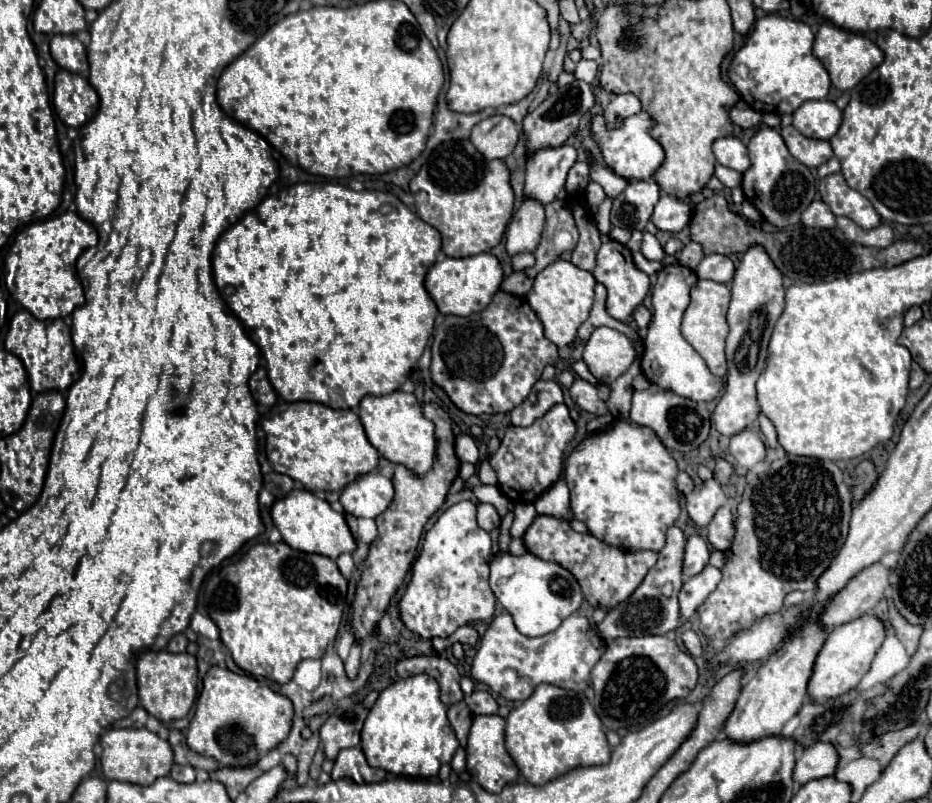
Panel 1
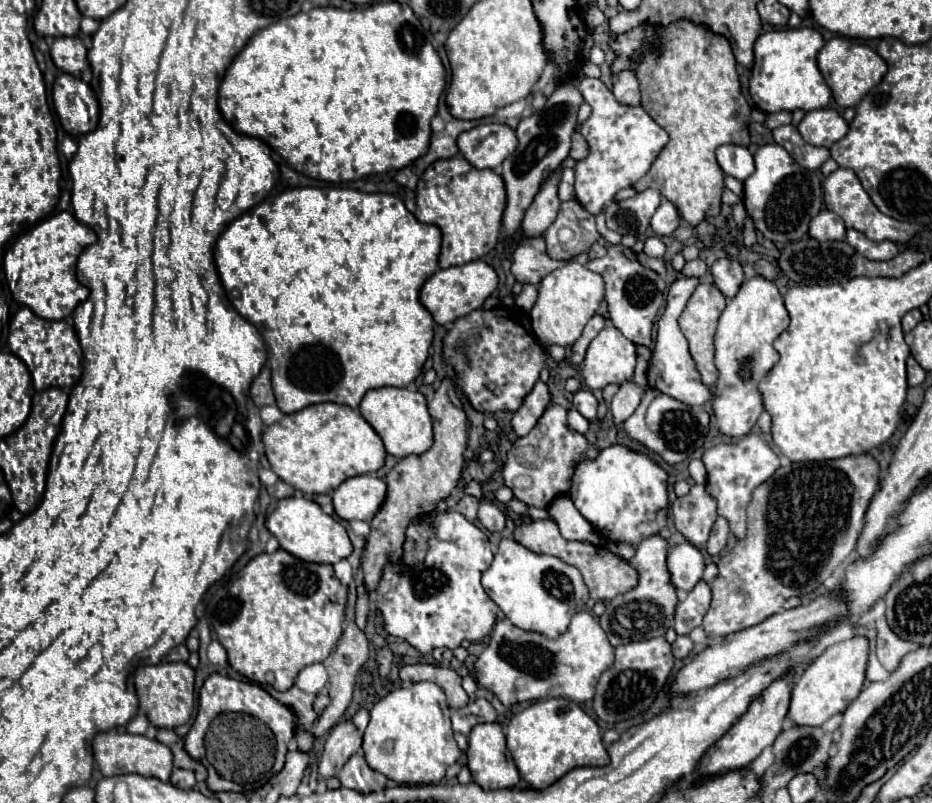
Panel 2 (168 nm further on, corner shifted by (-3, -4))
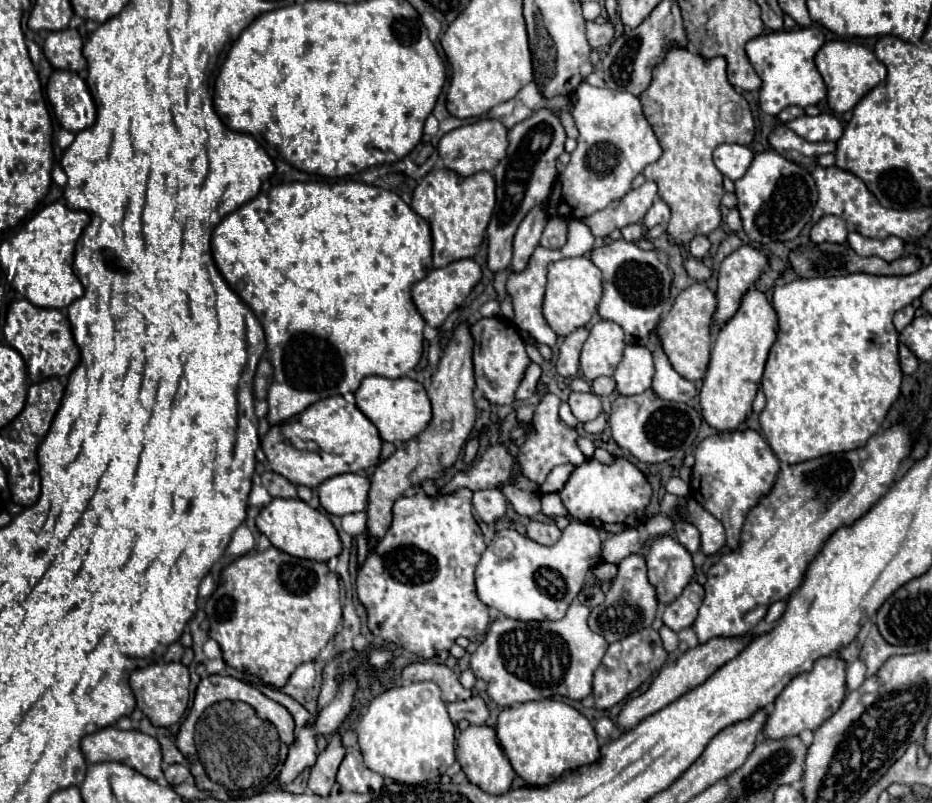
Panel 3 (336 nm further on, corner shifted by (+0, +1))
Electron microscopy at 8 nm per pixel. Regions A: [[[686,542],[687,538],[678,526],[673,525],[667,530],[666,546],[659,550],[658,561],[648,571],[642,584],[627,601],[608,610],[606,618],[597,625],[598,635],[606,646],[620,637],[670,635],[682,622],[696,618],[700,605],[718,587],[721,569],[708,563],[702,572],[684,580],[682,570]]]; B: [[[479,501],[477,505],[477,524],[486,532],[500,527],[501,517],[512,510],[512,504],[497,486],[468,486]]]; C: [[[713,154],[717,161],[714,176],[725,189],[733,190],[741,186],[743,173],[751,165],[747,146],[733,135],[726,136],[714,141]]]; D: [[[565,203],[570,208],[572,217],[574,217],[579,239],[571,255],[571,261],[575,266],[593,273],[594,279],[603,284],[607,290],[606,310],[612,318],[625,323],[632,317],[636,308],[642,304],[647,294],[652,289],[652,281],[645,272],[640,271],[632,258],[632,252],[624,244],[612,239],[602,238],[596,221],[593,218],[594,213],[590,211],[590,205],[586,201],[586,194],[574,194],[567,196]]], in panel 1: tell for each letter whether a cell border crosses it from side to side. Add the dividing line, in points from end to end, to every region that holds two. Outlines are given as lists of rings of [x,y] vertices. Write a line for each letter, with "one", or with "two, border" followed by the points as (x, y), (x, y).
A: two, border (684, 580), (678, 595), (679, 614), (682, 621)
B: two, border (479, 503), (491, 503), (501, 516)
C: two, border (717, 163), (719, 162), (742, 173)
D: two, border (602, 238), (597, 251), (593, 273)

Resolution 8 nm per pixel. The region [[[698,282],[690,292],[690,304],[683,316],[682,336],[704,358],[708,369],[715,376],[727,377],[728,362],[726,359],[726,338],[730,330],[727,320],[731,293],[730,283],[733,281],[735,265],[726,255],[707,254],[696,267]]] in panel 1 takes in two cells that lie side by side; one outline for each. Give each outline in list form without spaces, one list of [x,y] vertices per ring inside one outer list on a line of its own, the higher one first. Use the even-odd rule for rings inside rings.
[[[707,254],[696,267],[698,279],[709,279],[713,282],[730,285],[735,273],[733,261],[726,255]]]
[[[698,279],[690,292],[690,304],[681,324],[682,336],[704,358],[712,374],[721,377],[727,377],[728,374],[728,362],[725,352],[726,338],[730,330],[727,320],[730,299],[730,285],[713,282],[709,279]]]

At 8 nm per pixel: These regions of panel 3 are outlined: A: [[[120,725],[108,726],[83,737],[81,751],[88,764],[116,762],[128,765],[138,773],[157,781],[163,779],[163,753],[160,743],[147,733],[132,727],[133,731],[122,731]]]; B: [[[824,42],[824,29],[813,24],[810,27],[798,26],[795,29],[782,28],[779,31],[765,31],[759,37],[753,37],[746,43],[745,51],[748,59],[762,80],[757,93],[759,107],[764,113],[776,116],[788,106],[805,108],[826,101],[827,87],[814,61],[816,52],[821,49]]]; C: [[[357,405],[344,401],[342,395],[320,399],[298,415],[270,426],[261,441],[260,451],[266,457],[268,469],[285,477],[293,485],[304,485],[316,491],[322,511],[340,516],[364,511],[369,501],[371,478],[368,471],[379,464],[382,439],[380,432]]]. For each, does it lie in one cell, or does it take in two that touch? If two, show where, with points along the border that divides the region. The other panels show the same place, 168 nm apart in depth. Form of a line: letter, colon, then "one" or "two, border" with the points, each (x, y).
A: one
B: one
C: two, border (365, 472), (341, 472), (324, 480), (316, 490)

